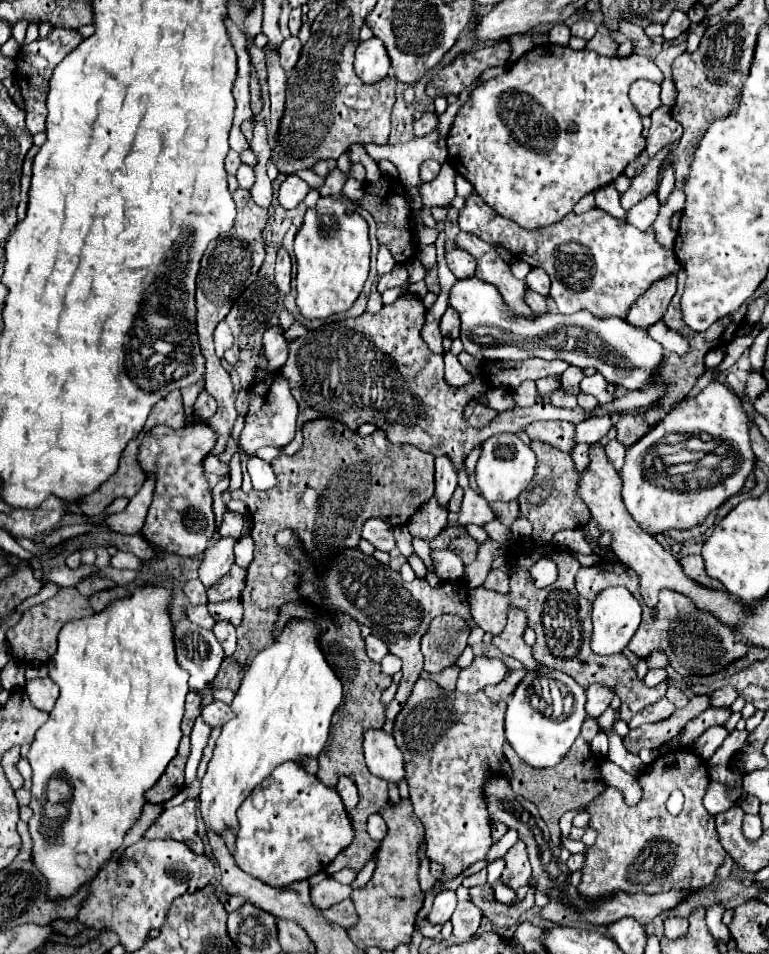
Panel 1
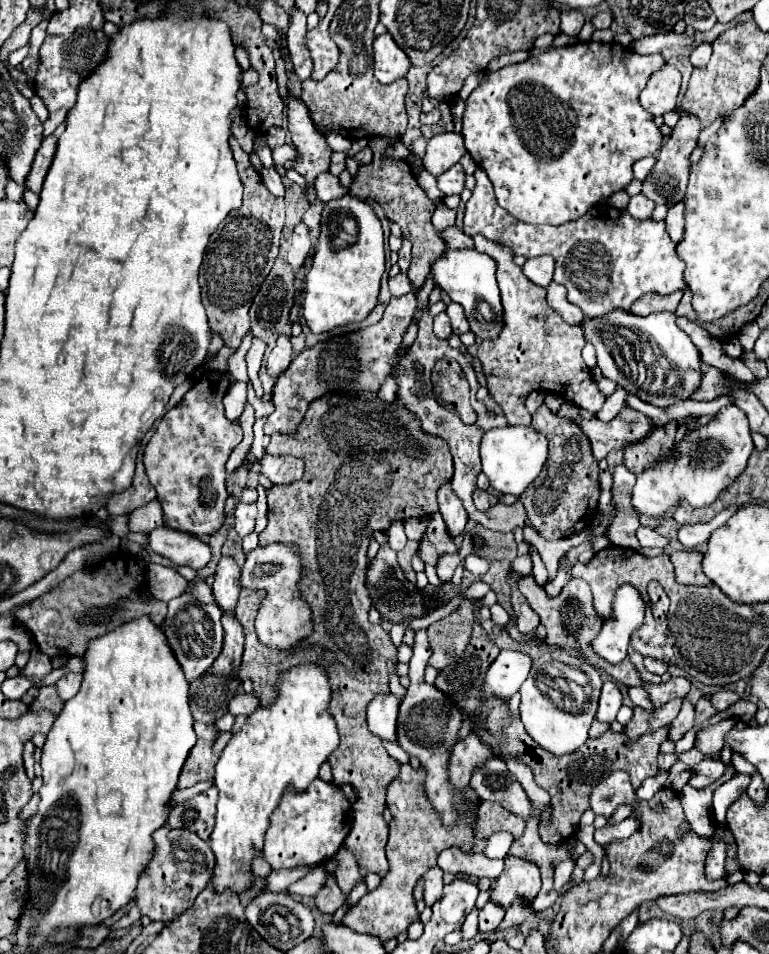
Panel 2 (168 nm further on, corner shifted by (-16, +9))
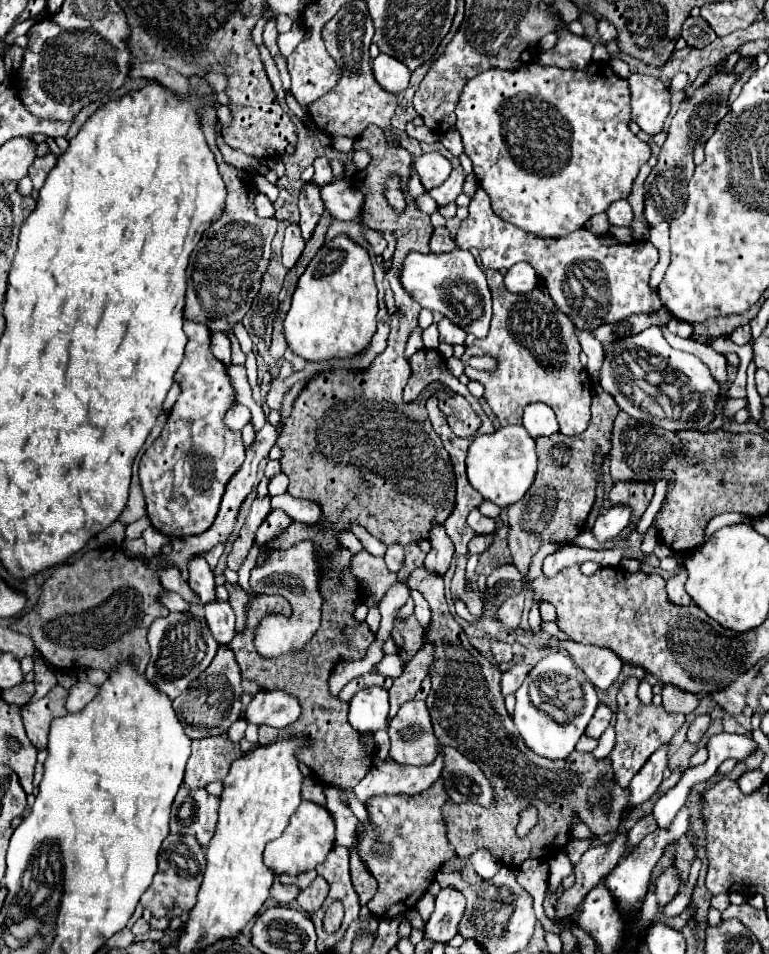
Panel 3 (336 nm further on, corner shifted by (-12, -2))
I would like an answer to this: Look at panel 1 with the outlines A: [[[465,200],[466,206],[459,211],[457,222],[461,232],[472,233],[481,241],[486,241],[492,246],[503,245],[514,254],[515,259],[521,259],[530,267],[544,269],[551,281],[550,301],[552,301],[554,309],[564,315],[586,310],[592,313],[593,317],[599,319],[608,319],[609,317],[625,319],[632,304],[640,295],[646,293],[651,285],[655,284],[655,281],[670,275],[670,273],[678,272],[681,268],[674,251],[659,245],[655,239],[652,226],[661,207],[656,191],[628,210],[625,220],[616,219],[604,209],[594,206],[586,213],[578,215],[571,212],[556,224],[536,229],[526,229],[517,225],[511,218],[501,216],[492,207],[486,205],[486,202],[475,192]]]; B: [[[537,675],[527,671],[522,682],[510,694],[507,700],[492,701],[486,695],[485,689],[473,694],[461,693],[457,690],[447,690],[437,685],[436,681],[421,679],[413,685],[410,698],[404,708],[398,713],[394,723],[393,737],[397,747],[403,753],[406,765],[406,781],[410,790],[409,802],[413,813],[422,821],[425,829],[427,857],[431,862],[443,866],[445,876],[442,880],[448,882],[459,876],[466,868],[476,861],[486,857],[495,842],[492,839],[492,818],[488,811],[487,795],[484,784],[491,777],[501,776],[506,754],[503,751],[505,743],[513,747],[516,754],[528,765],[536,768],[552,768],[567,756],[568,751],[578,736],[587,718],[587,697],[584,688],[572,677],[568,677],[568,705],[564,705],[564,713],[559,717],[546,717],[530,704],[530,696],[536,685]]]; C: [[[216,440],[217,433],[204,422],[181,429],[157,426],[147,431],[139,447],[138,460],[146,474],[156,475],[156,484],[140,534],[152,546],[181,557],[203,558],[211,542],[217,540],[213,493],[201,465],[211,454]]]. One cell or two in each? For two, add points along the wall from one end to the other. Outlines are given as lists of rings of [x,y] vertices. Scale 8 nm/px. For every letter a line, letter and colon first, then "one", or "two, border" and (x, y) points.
A: two, border (624, 220), (643, 231), (651, 226)
B: two, border (507, 700), (504, 711), (504, 735), (507, 742)
C: one

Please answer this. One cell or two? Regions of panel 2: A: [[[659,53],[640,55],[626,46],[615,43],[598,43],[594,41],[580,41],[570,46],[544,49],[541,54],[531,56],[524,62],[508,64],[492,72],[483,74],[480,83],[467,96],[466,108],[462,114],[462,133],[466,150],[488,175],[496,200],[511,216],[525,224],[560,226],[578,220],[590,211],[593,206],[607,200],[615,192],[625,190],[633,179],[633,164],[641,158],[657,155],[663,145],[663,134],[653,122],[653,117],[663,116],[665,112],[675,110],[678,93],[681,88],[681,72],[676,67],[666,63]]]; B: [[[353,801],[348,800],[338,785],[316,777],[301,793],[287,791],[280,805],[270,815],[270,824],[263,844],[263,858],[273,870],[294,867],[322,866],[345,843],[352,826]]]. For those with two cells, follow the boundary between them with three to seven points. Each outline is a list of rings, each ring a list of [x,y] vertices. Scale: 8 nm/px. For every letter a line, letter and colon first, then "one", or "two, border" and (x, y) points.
A: two, border (666, 63), (649, 76), (645, 86), (639, 92), (638, 100), (640, 105), (652, 117)
B: one

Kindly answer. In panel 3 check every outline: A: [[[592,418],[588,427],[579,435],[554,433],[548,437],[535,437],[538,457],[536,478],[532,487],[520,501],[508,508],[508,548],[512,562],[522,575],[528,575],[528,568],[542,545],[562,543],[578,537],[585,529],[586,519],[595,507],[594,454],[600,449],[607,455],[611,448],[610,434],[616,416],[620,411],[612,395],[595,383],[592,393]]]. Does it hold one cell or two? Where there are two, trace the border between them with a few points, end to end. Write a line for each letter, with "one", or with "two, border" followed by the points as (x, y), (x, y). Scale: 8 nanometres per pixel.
A: one

